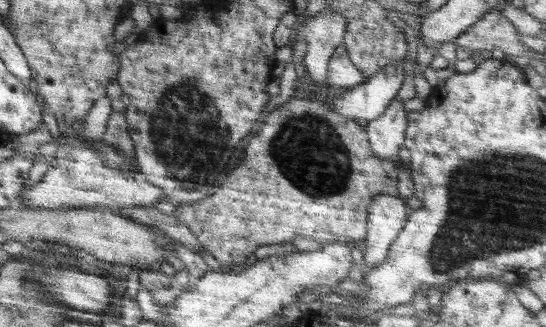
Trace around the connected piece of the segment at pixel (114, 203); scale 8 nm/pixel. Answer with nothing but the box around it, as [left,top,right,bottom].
[23,141,169,212]

